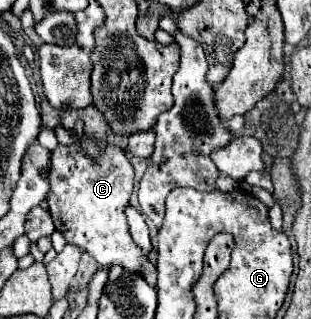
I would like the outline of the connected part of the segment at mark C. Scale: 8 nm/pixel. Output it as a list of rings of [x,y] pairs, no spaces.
[[[78,145],[56,147],[52,151],[50,191],[46,201],[56,229],[68,243],[90,253],[102,267],[120,265],[124,269],[122,279],[132,279],[134,275],[142,277],[144,265],[150,261],[148,253],[142,255],[142,247],[130,239],[126,227],[124,209],[132,195],[132,181],[134,169],[120,147],[110,145],[98,161],[86,157]]]

